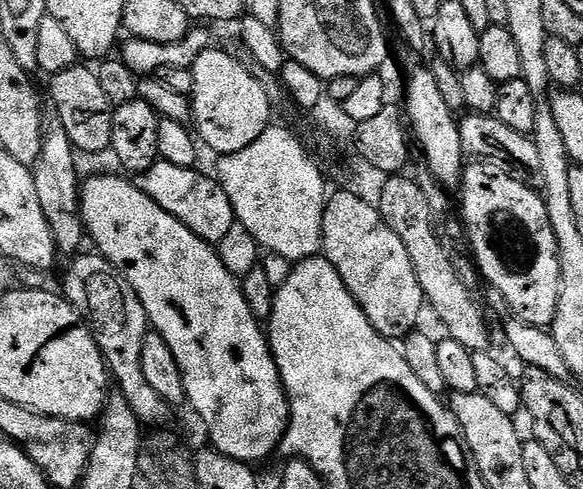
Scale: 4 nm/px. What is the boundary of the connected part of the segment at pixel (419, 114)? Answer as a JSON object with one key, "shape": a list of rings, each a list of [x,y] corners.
{"shape":[[[414,69],[406,77],[406,105],[404,113],[408,118],[409,128],[412,130],[413,140],[422,148],[426,156],[425,168],[434,176],[435,181],[447,191],[454,191],[461,186],[462,171],[464,168],[464,147],[460,143],[458,130],[459,118],[444,103],[443,96],[436,85],[431,70]]]}

